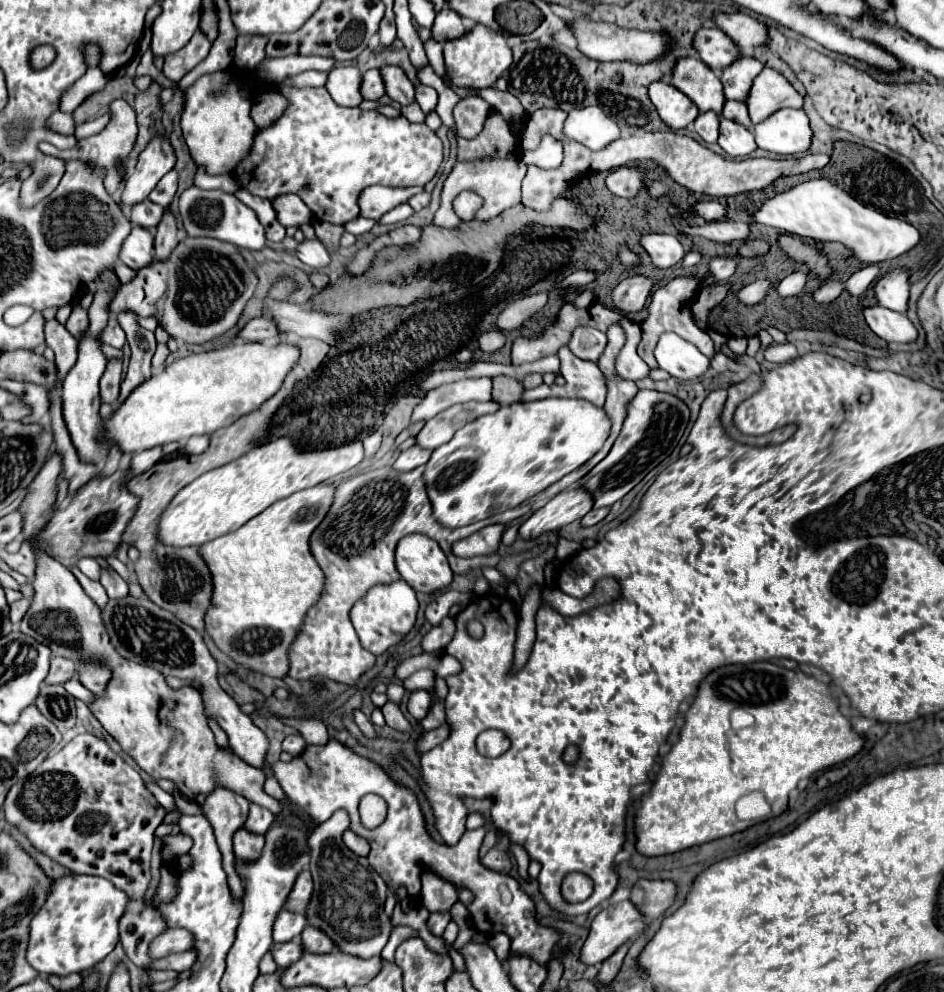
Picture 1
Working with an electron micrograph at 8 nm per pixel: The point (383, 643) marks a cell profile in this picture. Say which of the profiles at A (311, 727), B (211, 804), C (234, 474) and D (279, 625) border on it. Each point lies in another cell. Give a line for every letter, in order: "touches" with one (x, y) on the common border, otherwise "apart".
A: apart
B: apart
C: apart
D: apart

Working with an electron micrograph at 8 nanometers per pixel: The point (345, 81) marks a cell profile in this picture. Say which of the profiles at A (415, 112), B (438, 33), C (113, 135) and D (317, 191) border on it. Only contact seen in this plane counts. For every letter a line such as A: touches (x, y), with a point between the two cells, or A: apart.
A: apart
B: apart
C: apart
D: touches (336, 102)

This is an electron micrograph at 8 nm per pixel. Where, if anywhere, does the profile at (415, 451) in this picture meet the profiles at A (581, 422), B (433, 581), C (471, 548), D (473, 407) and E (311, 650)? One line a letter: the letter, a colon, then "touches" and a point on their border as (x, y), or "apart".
A: touches (429, 457)
B: apart
C: apart
D: touches (423, 447)
E: touches (406, 470)

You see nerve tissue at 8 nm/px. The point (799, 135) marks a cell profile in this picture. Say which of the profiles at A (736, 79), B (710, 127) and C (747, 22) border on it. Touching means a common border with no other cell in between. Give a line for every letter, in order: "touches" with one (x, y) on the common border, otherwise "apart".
A: apart
B: apart
C: apart

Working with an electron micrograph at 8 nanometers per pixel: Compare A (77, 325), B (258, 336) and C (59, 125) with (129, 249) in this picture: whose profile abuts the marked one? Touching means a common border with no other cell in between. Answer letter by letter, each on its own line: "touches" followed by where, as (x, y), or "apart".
A: apart
B: apart
C: apart

